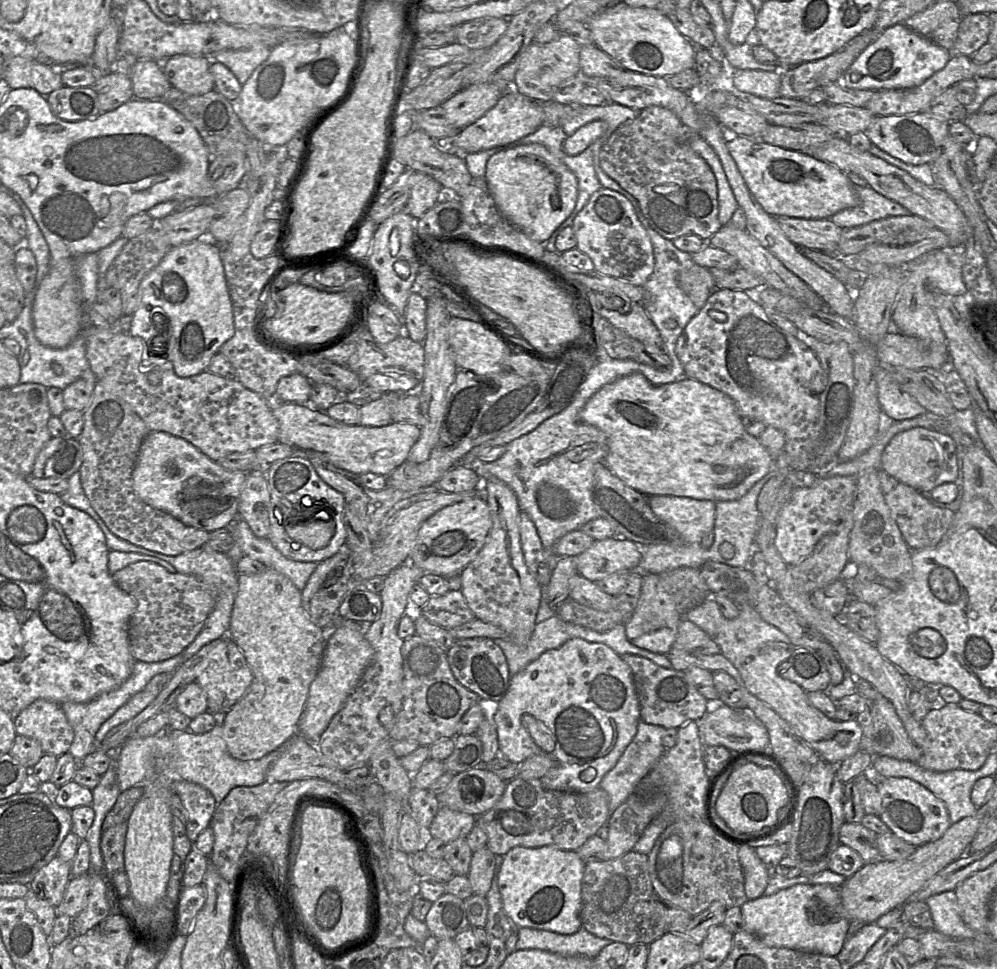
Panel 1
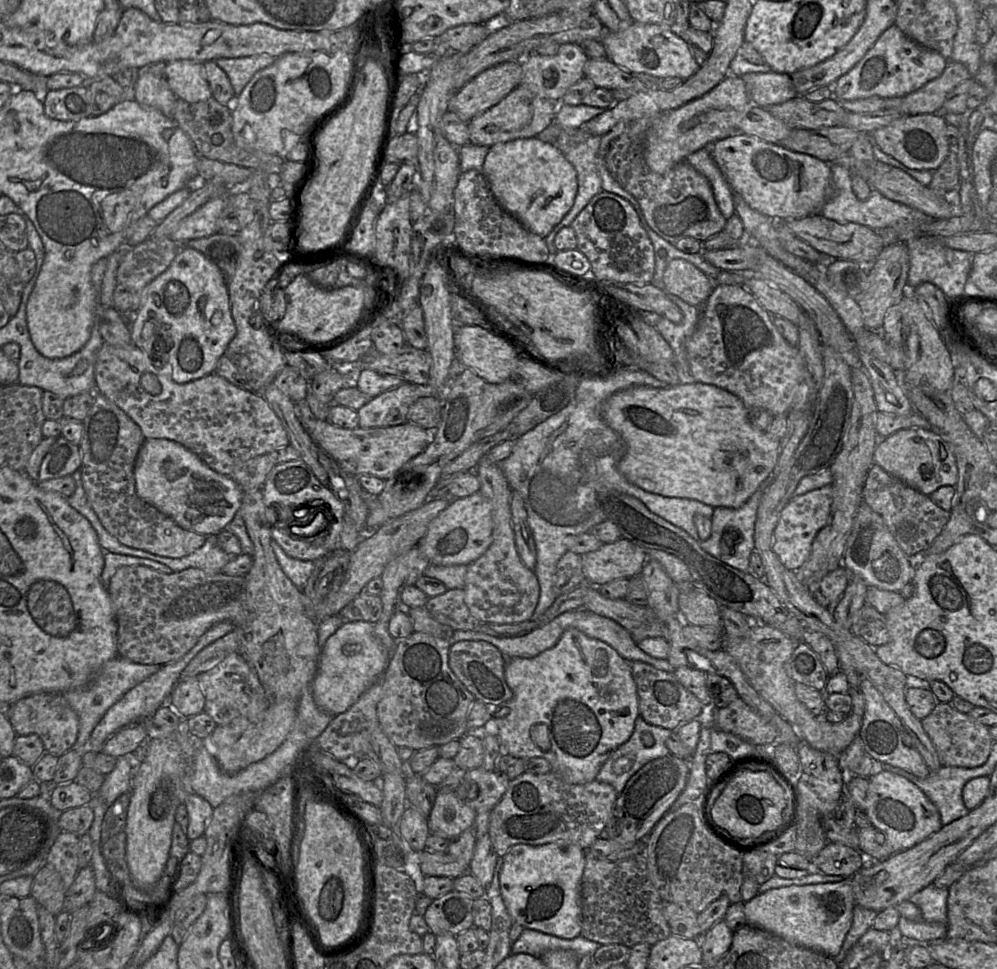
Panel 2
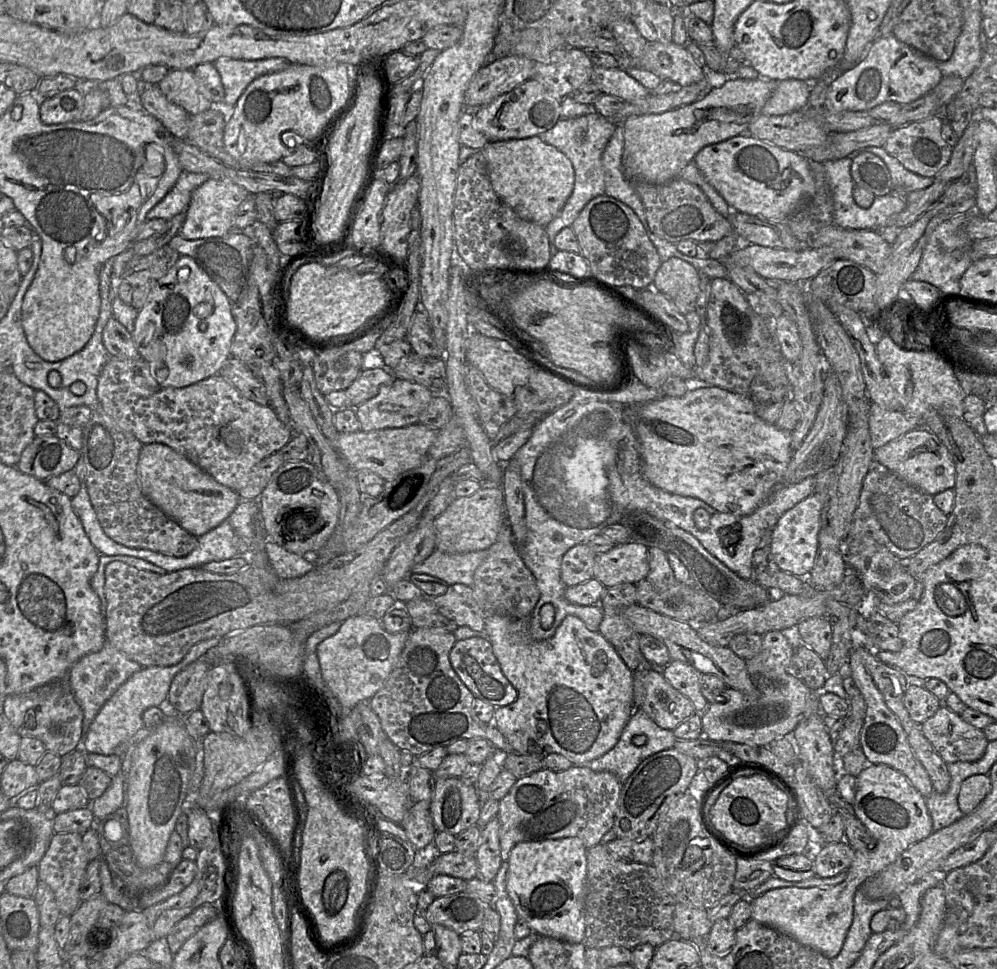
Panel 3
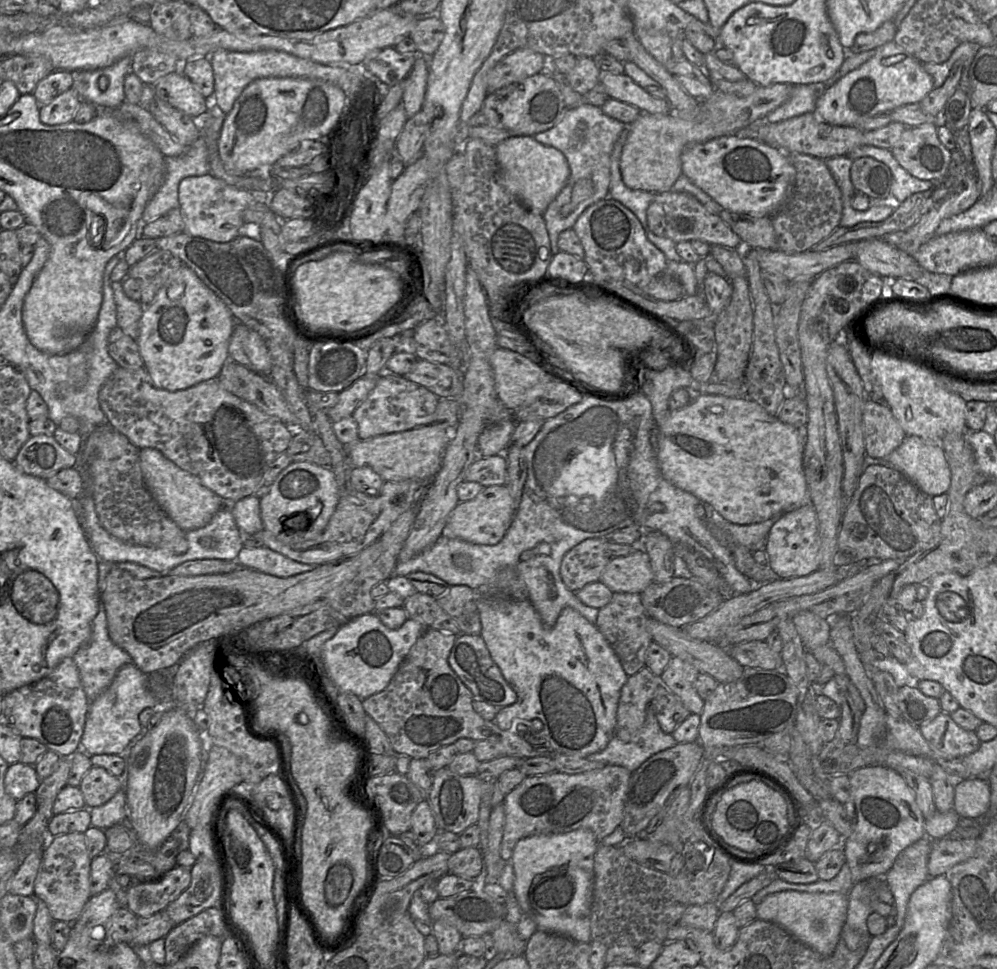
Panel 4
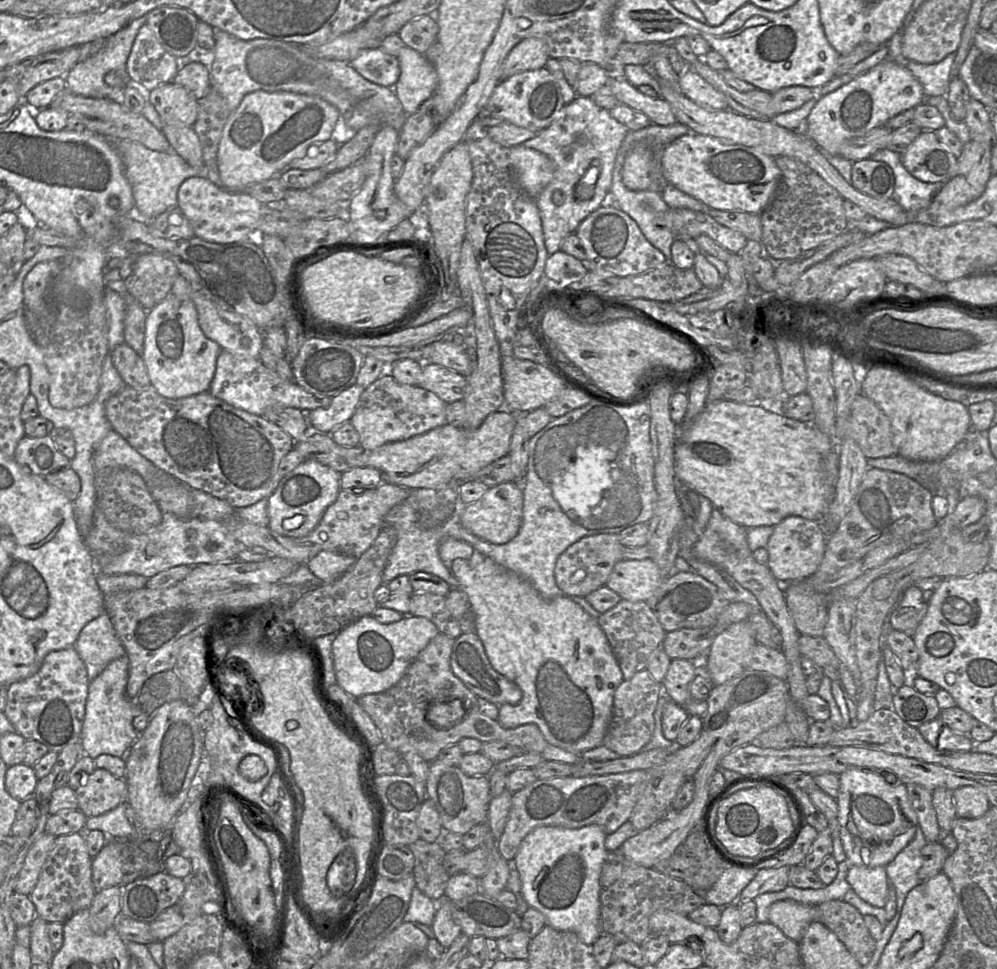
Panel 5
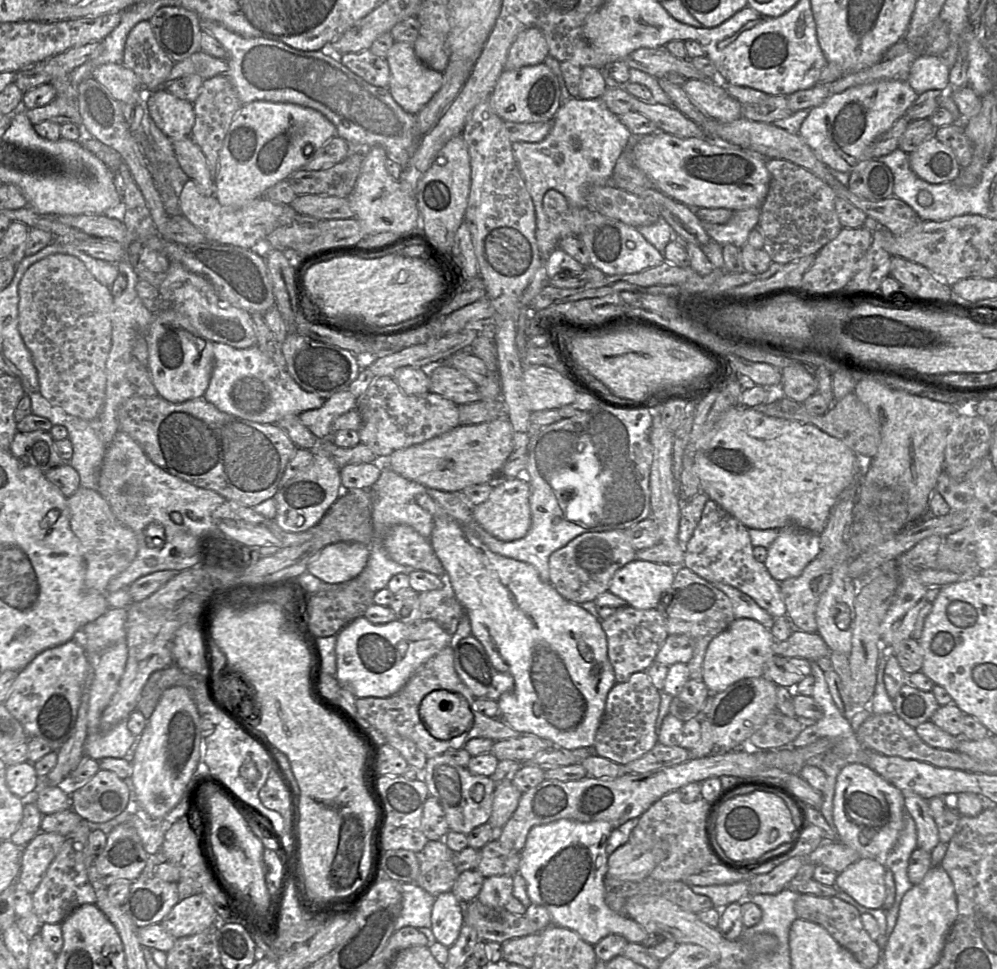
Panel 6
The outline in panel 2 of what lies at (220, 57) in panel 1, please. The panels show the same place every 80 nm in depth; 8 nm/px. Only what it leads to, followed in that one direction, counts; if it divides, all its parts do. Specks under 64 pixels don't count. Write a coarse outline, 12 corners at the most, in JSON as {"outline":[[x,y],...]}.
{"outline":[[261,54],[213,60],[235,96],[276,58]]}

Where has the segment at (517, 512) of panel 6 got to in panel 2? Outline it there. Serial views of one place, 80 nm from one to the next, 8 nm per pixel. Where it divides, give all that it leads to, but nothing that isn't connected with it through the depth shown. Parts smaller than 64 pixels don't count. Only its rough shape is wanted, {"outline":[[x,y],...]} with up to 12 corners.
{"outline":[[481,492],[451,498],[418,547],[436,565],[470,565],[492,543]]}

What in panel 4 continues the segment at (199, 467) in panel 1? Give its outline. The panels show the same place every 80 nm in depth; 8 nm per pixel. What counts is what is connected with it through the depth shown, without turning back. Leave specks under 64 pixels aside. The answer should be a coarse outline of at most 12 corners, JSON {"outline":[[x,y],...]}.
{"outline":[[140,449],[148,491],[183,531],[225,505],[157,449]]}

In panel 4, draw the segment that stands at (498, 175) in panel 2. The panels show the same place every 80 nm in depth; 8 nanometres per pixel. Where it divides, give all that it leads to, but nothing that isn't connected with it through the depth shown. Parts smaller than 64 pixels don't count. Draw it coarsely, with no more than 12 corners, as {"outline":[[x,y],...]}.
{"outline":[[533,136],[495,146],[497,182],[542,214],[566,185],[564,154]]}

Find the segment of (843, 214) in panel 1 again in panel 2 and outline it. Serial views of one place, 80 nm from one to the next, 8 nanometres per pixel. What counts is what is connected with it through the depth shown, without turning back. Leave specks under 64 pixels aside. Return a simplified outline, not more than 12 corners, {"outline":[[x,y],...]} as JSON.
{"outline":[[831,166],[822,215],[839,224],[875,231],[893,227],[898,241],[935,220],[872,189],[859,200],[852,172]]}

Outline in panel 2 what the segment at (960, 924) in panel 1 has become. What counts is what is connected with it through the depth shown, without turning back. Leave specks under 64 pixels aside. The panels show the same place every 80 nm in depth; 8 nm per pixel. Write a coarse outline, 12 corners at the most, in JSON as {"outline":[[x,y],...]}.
{"outline":[[948,888],[913,894],[923,920],[947,924]]}

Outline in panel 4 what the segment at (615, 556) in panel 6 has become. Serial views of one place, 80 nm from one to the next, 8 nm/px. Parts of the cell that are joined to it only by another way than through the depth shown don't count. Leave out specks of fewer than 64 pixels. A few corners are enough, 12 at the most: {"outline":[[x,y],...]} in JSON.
{"outline":[[590,538],[562,559],[573,592],[600,580],[609,561],[606,538]]}

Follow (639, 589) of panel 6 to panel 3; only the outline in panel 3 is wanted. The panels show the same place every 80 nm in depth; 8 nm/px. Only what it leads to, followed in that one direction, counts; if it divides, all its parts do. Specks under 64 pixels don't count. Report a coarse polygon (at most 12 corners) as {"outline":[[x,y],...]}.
{"outline":[[628,541],[596,554],[593,578],[606,588],[648,573],[648,547]]}

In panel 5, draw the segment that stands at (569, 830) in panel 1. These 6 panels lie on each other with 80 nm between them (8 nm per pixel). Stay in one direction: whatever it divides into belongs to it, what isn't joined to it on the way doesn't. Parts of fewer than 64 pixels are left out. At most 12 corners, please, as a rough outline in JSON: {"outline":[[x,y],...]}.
{"outline":[[647,773],[537,779],[512,794],[497,841],[514,859],[540,826],[630,819]]}

